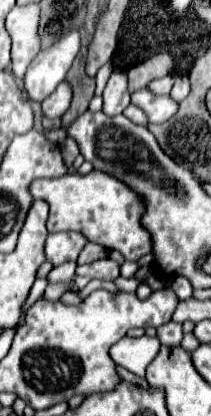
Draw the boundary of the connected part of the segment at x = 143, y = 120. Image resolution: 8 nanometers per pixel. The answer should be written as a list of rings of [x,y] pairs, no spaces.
[[[130,105],[130,107],[124,111],[124,115],[126,115],[130,121],[136,121],[138,125],[148,125],[146,113],[144,113],[140,107],[136,107],[136,105]]]

